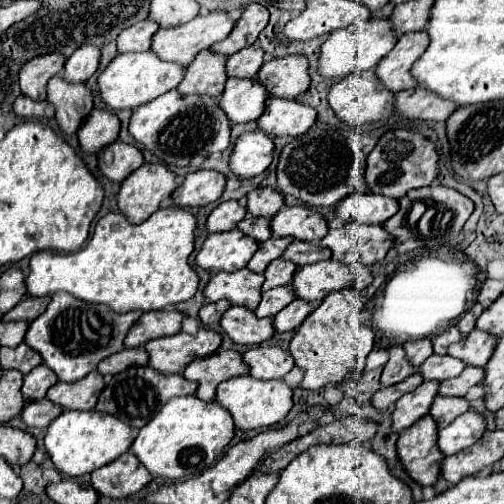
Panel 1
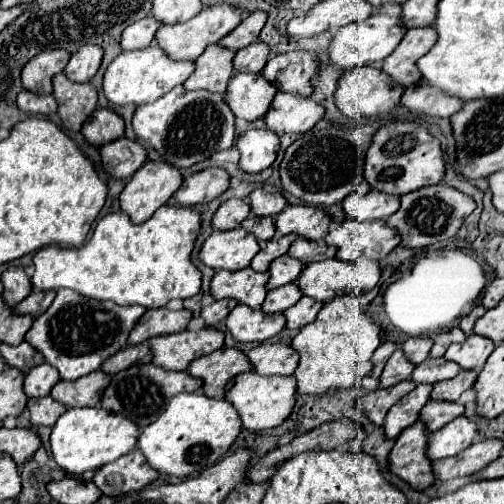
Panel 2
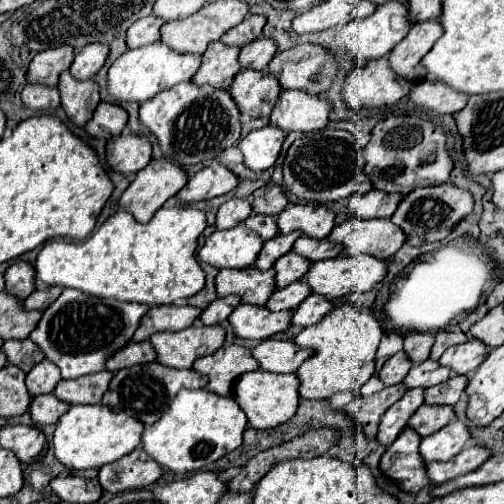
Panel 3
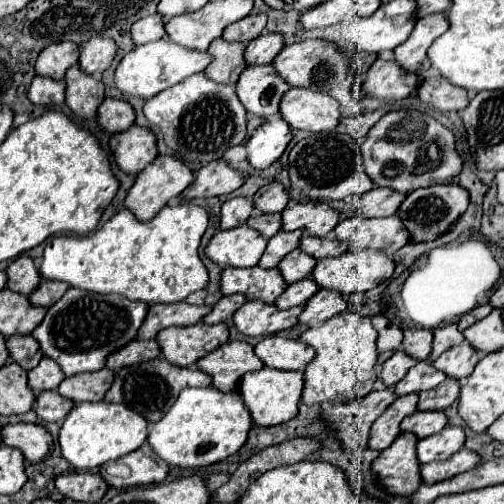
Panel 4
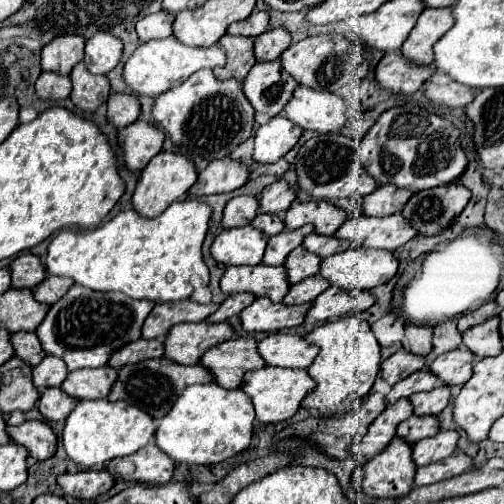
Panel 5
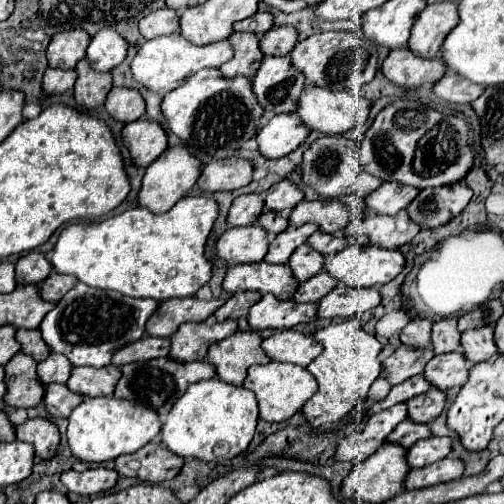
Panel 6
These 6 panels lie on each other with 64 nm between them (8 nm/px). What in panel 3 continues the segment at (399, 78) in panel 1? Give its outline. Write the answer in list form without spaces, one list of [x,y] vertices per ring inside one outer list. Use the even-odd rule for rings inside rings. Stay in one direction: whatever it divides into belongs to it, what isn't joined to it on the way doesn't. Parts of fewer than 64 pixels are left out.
[[[438,20],[414,24],[408,36],[390,52],[390,58],[388,58],[390,68],[408,82],[422,80],[426,72],[420,66],[420,58],[434,46],[440,34],[442,34],[442,28]]]

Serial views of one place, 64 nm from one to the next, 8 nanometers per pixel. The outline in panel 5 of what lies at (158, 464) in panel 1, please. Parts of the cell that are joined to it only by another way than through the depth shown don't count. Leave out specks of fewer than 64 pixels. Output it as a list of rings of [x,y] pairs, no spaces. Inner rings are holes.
[[[198,384],[198,386],[188,386],[180,398],[174,402],[172,410],[160,420],[156,432],[154,432],[154,440],[156,446],[170,456],[172,460],[176,460],[178,464],[214,464],[214,462],[222,462],[234,454],[238,454],[240,450],[248,448],[250,438],[252,438],[252,430],[254,430],[254,408],[252,402],[248,400],[248,396],[242,390],[226,390],[220,388],[218,384]]]

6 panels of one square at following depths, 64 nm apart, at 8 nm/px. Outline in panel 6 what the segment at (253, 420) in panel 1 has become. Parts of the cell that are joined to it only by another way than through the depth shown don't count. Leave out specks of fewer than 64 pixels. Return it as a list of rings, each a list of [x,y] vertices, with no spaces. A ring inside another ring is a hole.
[[[268,362],[264,366],[252,366],[248,370],[248,376],[242,386],[254,392],[262,420],[282,422],[282,420],[288,420],[290,416],[294,416],[298,410],[302,410],[304,402],[316,392],[318,382],[306,368],[300,368],[296,364]]]

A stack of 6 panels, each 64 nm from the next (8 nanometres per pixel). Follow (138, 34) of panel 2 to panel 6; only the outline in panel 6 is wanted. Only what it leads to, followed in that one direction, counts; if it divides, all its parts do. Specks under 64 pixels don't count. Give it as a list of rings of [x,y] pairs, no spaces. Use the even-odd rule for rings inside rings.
[[[170,8],[156,10],[156,12],[148,14],[146,18],[142,18],[138,28],[146,40],[166,36],[166,34],[174,34],[174,32],[178,32],[178,14],[172,12]]]

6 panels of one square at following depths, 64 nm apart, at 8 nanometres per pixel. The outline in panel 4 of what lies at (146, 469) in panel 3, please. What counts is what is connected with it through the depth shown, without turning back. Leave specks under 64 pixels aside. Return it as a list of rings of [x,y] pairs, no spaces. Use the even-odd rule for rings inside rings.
[[[148,444],[142,448],[122,456],[116,462],[100,466],[100,476],[106,480],[110,488],[132,488],[132,486],[148,486],[158,484],[166,478],[168,464],[160,460]]]

